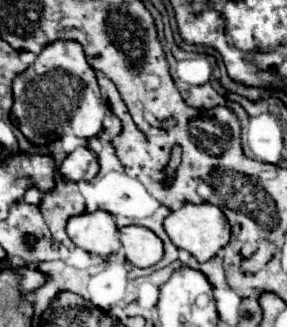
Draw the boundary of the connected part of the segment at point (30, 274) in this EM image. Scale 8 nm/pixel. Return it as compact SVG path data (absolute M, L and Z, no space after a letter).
M24 270L24 284L22 284L22 292L30 294L36 288L40 288L46 282L46 274L40 270Z

